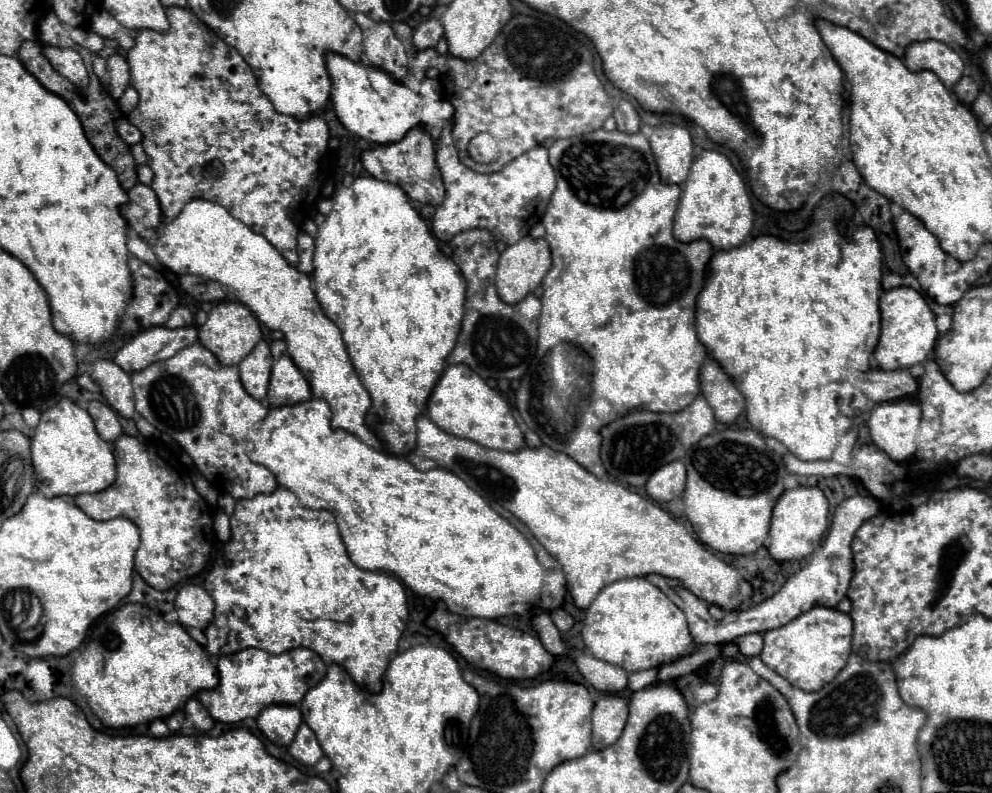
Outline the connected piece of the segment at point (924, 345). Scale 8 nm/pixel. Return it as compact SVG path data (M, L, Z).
M900 286L886 290L880 298L880 314L882 314L882 332L874 358L882 370L910 368L914 364L924 362L932 354L938 338L936 316L932 314L928 302L914 288Z

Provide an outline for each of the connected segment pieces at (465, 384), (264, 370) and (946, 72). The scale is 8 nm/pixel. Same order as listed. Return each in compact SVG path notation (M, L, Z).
M454 364L444 370L426 406L428 418L444 432L474 440L484 448L498 448L504 452L520 452L524 448L524 434L512 416L511 407L501 392L490 388L476 372L464 364Z
M262 340L262 342L256 344L256 348L238 366L242 386L256 400L264 400L266 398L268 382L270 382L270 374L272 374L272 362L274 360L270 356L270 348Z
M936 40L910 44L910 48L906 48L904 54L904 64L912 72L920 72L920 70L934 72L948 90L956 86L956 82L962 78L964 72L962 56L950 46L946 46L944 42L936 42Z

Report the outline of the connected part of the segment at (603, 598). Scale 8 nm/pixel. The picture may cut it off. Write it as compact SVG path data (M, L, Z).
M626 578L604 586L586 610L582 640L592 656L616 664L628 674L672 664L698 648L688 632L684 612L646 578Z

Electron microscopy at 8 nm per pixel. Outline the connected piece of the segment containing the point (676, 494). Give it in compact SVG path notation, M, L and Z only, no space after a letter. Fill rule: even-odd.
M680 460L658 468L658 472L654 472L654 476L650 476L650 480L646 482L648 496L660 504L680 498L684 488L686 488L686 466Z

